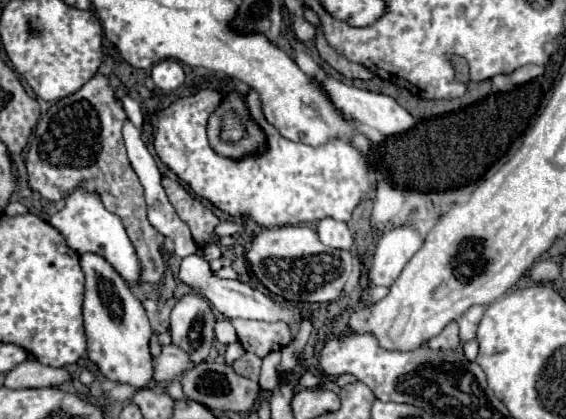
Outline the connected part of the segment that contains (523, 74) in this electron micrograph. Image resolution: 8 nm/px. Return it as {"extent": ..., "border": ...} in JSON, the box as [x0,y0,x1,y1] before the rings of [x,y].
{"extent":[509,64,543,84],"border":[[[527,64],[523,68],[517,68],[509,78],[513,84],[527,84],[531,82],[533,78],[541,76],[543,74],[543,66],[535,66],[535,64]]]}

